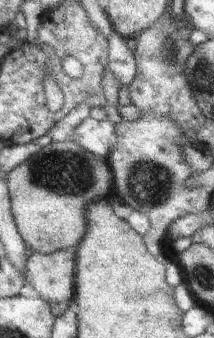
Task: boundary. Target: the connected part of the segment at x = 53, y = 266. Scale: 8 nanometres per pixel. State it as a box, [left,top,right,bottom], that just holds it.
[25,252,74,303]

